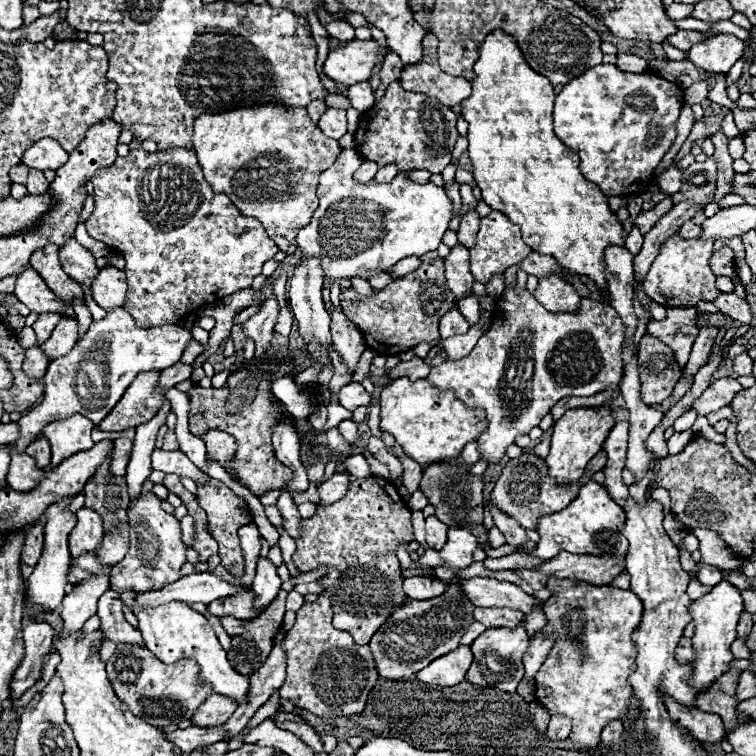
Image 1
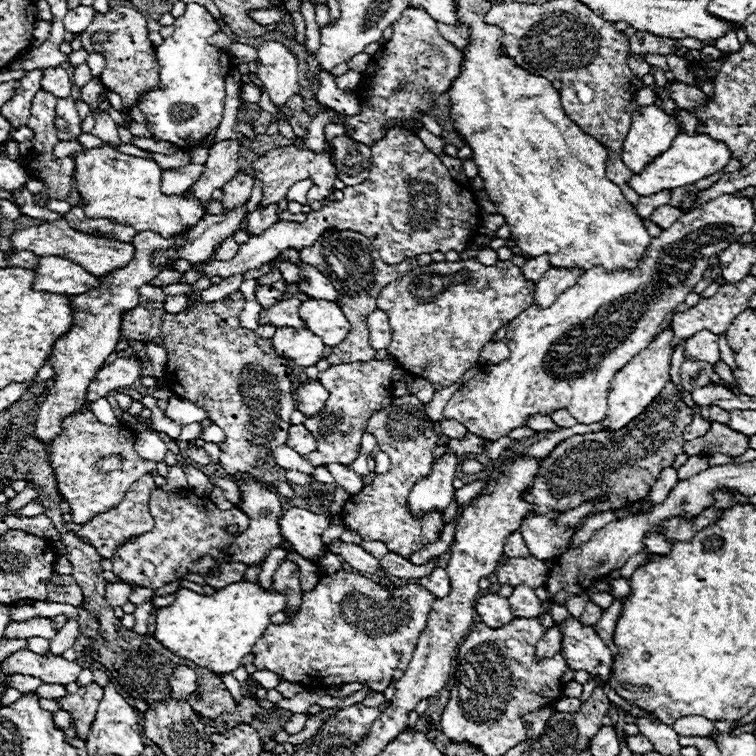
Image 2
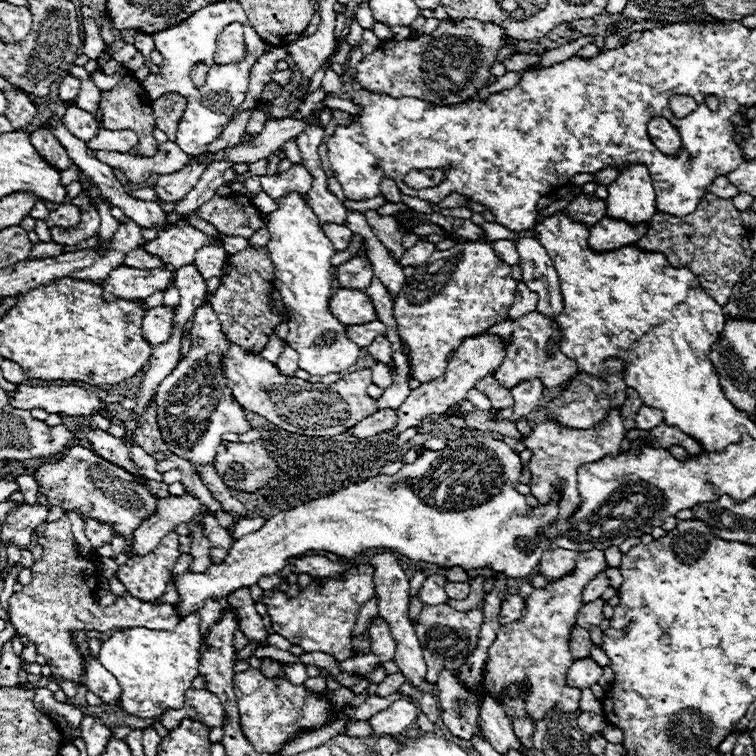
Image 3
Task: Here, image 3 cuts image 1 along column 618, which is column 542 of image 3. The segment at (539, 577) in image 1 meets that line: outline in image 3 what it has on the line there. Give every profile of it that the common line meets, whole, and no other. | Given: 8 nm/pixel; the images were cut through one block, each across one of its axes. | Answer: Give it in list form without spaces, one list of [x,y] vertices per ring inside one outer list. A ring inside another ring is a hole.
[[[554,548],[550,552],[544,552],[540,564],[538,564],[538,574],[556,580],[564,578],[574,572],[576,568],[576,558],[580,552],[576,550],[564,550],[564,548]]]

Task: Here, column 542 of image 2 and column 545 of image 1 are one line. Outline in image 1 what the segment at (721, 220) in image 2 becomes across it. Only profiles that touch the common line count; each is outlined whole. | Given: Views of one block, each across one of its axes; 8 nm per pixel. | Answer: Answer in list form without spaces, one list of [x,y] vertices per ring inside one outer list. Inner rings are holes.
[[[514,282],[514,284],[506,286],[504,292],[498,296],[496,308],[494,308],[494,322],[492,322],[490,330],[480,336],[480,340],[478,340],[478,344],[474,346],[474,350],[472,350],[468,356],[460,358],[460,360],[446,360],[446,362],[434,366],[432,372],[430,372],[430,376],[428,376],[428,380],[430,380],[430,384],[434,384],[436,388],[442,388],[442,390],[444,390],[444,388],[450,388],[450,390],[454,390],[456,396],[458,396],[460,400],[464,400],[466,404],[486,410],[488,428],[478,436],[478,448],[480,448],[482,456],[488,458],[490,464],[494,464],[494,462],[498,462],[498,460],[506,454],[506,448],[508,448],[510,444],[514,444],[516,434],[520,434],[520,432],[528,434],[530,428],[538,426],[540,420],[550,412],[550,408],[552,408],[558,400],[562,400],[562,398],[566,398],[566,396],[594,396],[594,394],[598,394],[598,392],[616,388],[616,386],[620,384],[620,380],[622,380],[622,356],[620,356],[620,354],[622,354],[622,340],[624,340],[624,324],[622,324],[620,316],[616,314],[616,310],[610,308],[608,304],[582,298],[582,302],[580,302],[580,306],[578,306],[576,312],[550,312],[550,310],[546,310],[542,304],[538,304],[538,302],[534,300],[534,296],[532,296],[526,288],[522,288],[522,292],[518,292],[518,284]]]

